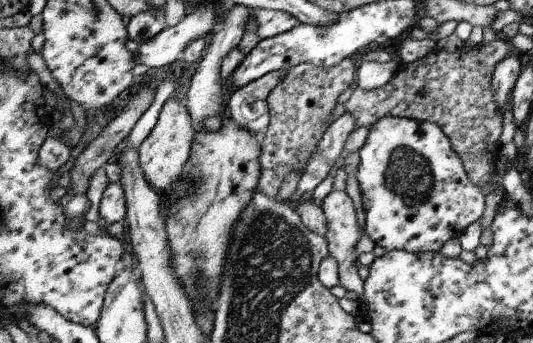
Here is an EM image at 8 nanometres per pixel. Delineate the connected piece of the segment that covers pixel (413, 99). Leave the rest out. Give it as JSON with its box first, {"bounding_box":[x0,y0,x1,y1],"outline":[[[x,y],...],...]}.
{"bounding_box":[345,39,516,196],"outline":[[[495,39],[489,43],[482,42],[475,46],[463,45],[454,52],[434,49],[424,57],[414,59],[412,62],[403,62],[398,71],[382,87],[365,90],[356,87],[345,107],[357,121],[357,127],[369,128],[384,116],[400,116],[418,121],[434,122],[449,137],[451,146],[462,160],[464,169],[470,181],[483,191],[483,194],[505,196],[501,179],[494,181],[496,172],[496,159],[498,158],[498,143],[503,130],[503,117],[493,98],[491,79],[497,64],[516,50],[508,40]]]}

